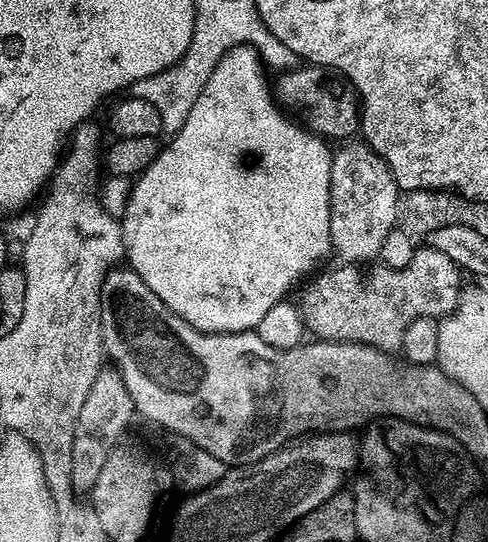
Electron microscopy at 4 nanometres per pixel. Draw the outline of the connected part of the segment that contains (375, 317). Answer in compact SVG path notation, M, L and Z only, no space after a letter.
M422 245L403 267L374 267L363 279L354 268L357 266L342 266L346 267L319 270L301 288L300 310L307 332L315 331L318 334L315 336L326 341L367 343L391 353L402 351L404 329L408 329L416 317L449 316L464 286L464 275L458 264L429 245Z

